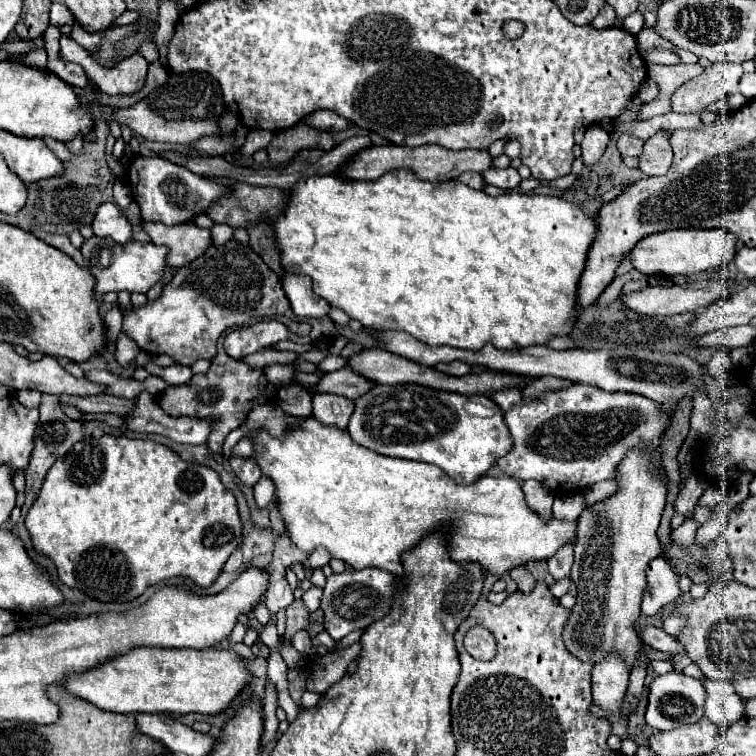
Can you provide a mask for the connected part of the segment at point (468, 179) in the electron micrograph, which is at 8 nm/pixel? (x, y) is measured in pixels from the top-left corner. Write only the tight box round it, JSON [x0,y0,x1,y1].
[457,173,485,189]

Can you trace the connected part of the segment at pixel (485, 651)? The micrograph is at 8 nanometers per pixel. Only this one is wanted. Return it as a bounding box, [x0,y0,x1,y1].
[465,625,497,661]

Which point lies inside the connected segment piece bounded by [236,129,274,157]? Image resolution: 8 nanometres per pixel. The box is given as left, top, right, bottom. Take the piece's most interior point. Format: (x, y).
(257, 139)

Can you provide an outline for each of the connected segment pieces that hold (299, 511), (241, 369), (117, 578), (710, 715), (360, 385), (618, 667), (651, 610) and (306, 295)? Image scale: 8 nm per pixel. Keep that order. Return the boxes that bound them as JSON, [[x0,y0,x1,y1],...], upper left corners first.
[[247,417,577,575],[157,349,267,453],[25,435,243,603],[683,663,745,727],[309,367,373,401],[591,653,631,711],[641,557,681,615],[283,275,331,319]]

